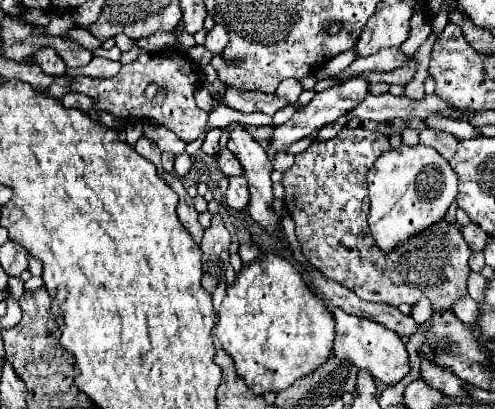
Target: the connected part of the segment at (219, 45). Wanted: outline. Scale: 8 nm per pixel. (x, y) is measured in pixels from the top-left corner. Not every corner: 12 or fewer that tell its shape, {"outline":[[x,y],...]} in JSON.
{"outline":[[215,25],[205,41],[205,49],[219,53],[229,43],[223,25]]}

